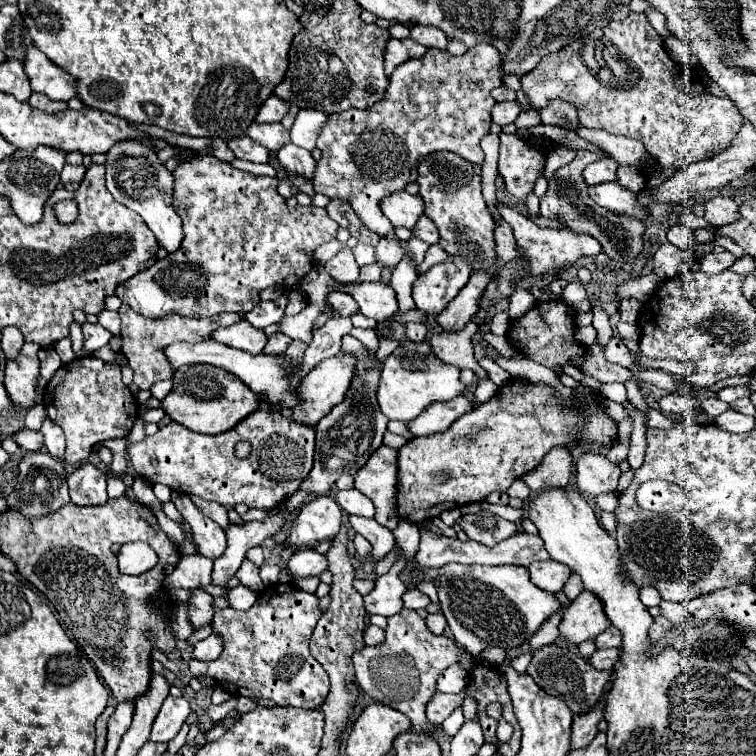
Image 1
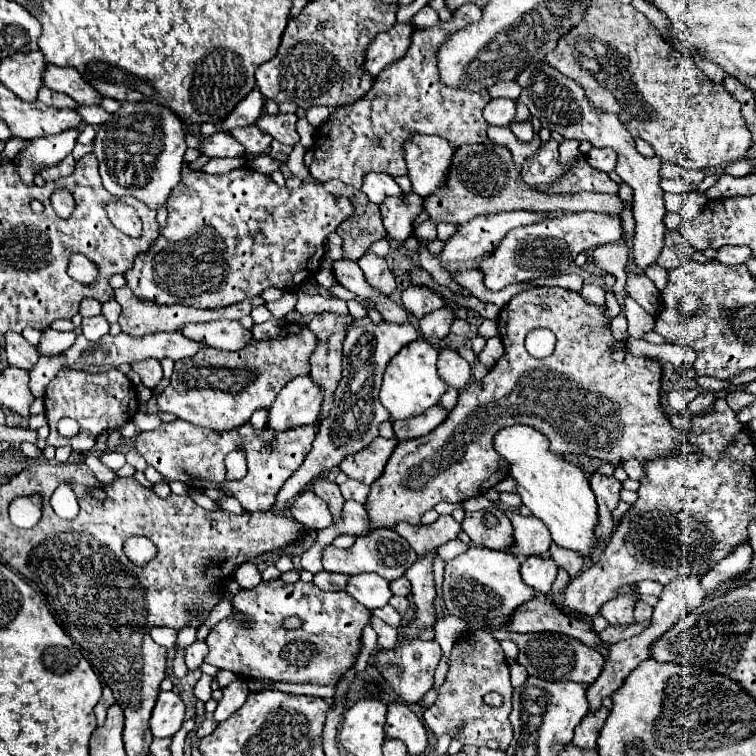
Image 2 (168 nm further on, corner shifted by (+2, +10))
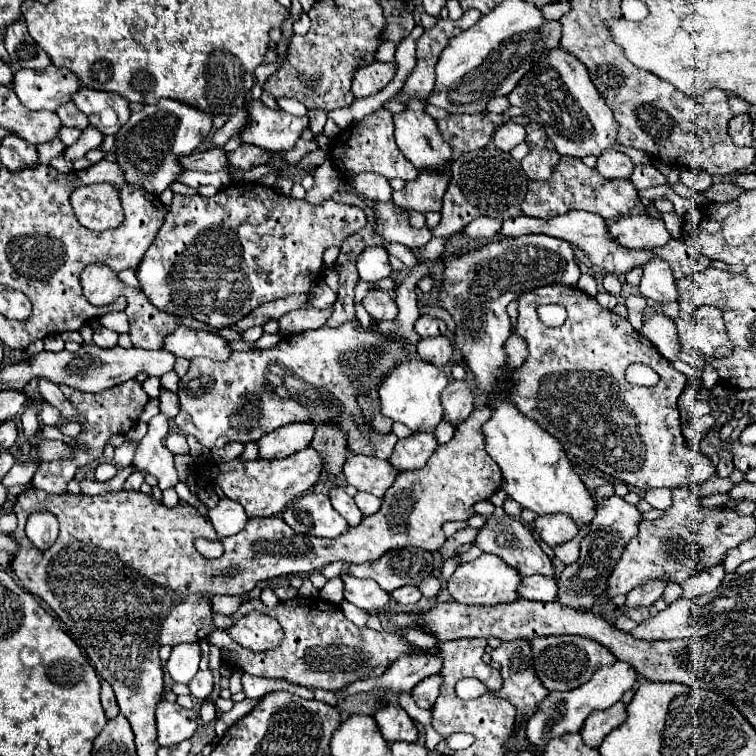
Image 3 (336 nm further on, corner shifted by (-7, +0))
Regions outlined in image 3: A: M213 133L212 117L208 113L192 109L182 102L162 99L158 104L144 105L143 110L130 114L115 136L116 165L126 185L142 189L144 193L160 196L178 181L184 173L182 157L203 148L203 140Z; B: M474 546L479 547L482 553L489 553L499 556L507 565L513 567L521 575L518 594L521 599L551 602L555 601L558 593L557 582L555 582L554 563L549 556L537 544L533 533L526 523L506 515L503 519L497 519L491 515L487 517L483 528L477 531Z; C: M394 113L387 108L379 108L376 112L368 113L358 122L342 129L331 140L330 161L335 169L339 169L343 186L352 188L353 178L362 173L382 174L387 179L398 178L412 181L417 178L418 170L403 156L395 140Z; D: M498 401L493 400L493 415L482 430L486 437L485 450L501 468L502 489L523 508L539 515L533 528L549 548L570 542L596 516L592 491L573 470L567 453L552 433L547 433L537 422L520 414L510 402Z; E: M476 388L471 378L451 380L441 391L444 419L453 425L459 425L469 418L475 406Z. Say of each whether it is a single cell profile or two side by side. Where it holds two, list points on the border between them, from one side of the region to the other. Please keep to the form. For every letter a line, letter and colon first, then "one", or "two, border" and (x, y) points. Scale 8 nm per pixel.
A: one
B: two, border (522, 577), (534, 573), (552, 577)
C: one
D: two, border (539, 516), (565, 513), (579, 530)
E: one

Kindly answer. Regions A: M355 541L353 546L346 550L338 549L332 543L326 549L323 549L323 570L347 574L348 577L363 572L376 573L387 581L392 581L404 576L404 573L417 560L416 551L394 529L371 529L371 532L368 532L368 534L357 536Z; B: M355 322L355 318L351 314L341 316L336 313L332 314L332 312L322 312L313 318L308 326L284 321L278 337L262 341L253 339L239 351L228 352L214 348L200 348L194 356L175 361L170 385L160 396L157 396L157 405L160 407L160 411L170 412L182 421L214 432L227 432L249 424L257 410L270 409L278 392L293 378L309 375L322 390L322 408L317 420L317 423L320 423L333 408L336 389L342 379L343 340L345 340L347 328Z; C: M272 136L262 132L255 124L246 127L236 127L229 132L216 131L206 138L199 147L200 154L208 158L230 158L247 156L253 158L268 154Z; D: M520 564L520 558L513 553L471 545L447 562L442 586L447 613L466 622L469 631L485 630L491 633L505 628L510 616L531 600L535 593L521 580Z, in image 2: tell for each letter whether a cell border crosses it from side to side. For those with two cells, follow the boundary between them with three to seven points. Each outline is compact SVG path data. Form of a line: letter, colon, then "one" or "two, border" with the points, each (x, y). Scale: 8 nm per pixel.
A: one
B: two, border (307, 327), (317, 337), (316, 346), (309, 356), (309, 375)
C: two, border (228, 133), (243, 147), (246, 155)
D: one

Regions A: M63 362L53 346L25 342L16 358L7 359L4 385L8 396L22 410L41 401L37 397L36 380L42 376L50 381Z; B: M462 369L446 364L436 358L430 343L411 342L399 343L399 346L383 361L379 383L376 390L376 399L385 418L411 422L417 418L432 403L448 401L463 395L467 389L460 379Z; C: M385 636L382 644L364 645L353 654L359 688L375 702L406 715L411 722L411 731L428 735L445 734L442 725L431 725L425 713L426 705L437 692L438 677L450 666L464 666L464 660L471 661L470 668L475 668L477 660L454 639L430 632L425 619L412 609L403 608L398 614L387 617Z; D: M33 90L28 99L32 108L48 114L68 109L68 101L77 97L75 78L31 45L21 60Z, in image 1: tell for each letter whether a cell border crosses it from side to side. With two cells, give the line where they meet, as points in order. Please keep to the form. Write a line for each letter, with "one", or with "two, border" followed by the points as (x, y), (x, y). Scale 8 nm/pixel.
A: two, border (42, 346), (37, 351), (40, 374)
B: one
C: one
D: two, border (33, 92), (38, 91), (53, 99), (66, 102)

